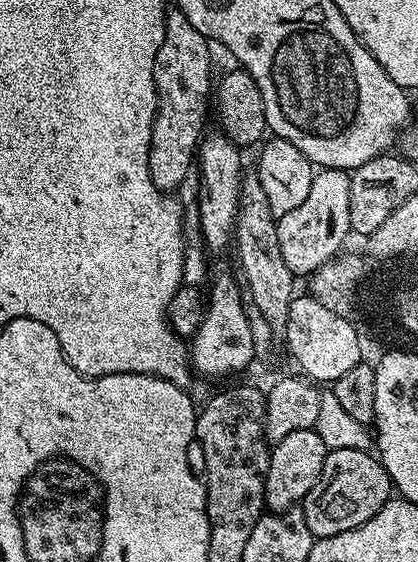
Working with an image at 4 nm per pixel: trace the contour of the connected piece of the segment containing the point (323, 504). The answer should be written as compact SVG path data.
M357 448L328 449L325 468L317 484L309 488L301 503L303 519L314 538L349 532L374 516L393 496L391 477L374 453Z

